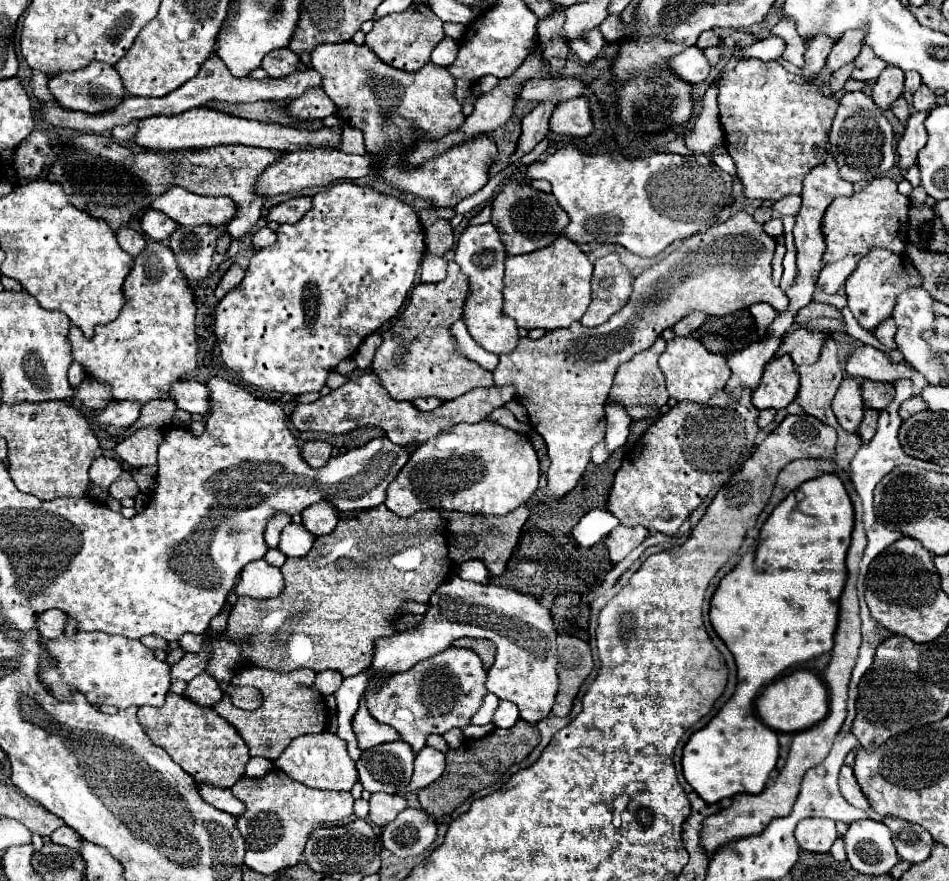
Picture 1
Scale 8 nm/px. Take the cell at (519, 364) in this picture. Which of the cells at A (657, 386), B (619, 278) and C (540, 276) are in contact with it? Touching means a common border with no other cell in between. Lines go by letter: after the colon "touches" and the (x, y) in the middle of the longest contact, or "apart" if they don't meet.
A: touches (625, 362)
B: touches (614, 312)
C: touches (564, 327)

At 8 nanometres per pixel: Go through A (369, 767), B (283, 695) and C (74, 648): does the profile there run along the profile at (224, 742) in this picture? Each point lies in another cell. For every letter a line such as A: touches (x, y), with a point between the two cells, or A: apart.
A: apart
B: touches (235, 730)
C: touches (155, 706)

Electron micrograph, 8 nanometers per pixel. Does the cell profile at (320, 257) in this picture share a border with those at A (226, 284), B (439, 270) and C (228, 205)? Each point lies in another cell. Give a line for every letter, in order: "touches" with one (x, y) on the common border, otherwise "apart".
A: touches (235, 287)
B: touches (421, 259)
C: apart

